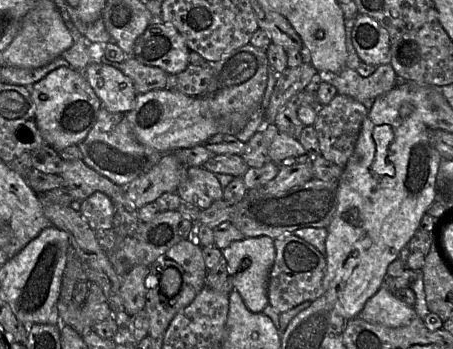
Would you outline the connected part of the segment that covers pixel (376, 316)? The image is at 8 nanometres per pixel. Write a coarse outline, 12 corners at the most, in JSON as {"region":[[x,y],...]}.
{"region":[[382,286],[358,317],[397,328],[417,316],[413,307]]}

